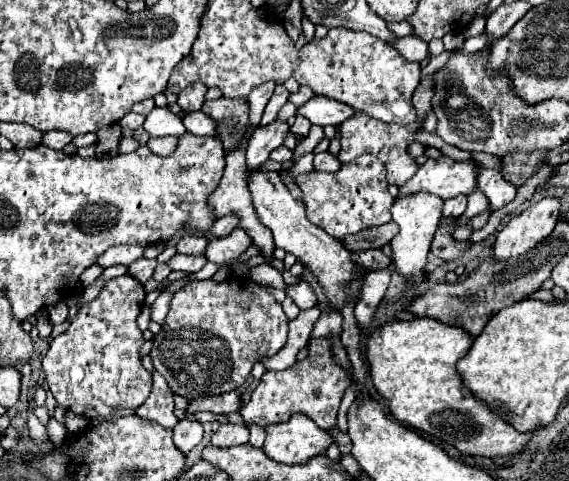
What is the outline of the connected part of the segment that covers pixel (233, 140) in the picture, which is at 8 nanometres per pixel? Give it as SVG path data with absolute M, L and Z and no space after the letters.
M220 97L216 101L204 101L202 111L218 123L224 151L228 153L236 149L248 123L248 101Z

